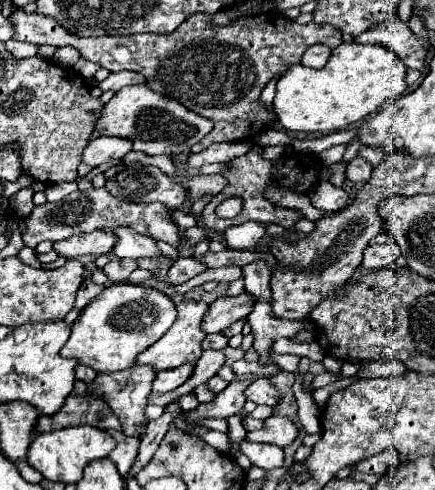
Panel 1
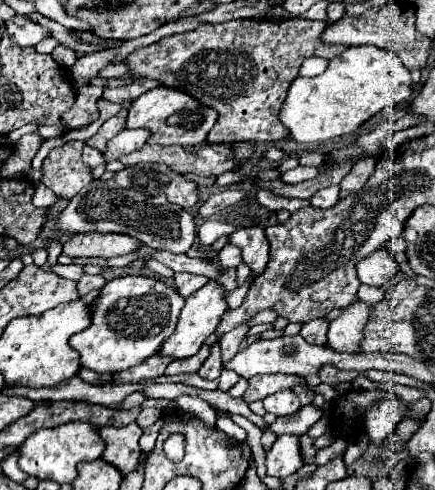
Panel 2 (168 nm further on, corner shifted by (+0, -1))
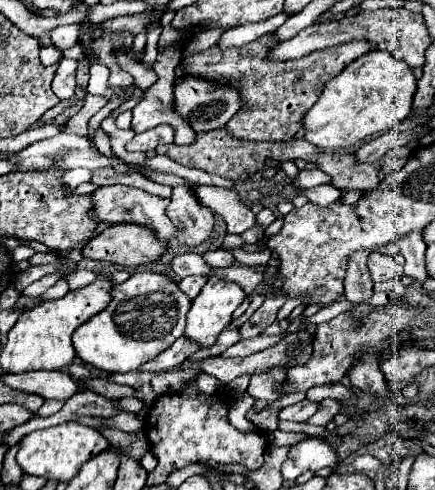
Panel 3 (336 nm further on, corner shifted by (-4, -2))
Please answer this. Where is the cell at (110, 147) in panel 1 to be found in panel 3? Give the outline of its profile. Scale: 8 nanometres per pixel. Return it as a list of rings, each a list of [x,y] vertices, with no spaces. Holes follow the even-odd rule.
[[[157,125],[145,133],[139,133],[135,135],[127,145],[125,149],[127,151],[149,151],[149,149],[155,149],[157,145],[161,143],[171,143],[173,141],[173,127],[171,125]]]

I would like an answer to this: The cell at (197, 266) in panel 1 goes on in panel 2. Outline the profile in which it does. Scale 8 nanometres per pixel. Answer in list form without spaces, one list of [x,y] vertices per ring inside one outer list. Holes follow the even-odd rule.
[[[175,274],[173,280],[175,280],[177,292],[179,292],[183,298],[189,298],[195,290],[199,290],[199,288],[207,282],[207,278],[195,276],[195,274]]]

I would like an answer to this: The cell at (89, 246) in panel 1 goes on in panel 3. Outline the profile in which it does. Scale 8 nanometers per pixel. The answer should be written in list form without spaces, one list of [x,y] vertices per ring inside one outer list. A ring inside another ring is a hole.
[[[111,225],[95,235],[83,249],[85,259],[109,261],[123,267],[137,267],[157,261],[165,253],[167,243],[161,243],[151,229],[141,225]]]

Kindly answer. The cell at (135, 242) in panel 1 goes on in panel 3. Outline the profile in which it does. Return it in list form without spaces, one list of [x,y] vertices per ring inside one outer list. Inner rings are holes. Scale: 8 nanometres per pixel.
[[[231,265],[231,267],[211,267],[211,275],[227,281],[235,281],[245,293],[251,293],[261,281],[263,273],[255,271],[251,267],[241,267],[241,265]]]

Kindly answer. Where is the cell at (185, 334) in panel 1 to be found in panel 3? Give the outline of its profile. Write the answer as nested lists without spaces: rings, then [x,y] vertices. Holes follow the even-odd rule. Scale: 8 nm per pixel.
[[[209,277],[201,293],[193,299],[187,315],[185,337],[199,343],[199,347],[213,345],[219,333],[231,323],[231,315],[243,299],[245,293],[237,283]]]

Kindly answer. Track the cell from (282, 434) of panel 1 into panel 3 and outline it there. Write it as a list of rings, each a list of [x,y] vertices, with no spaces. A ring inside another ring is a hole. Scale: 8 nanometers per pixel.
[[[323,399],[319,403],[319,411],[311,419],[307,419],[307,423],[311,423],[311,425],[327,425],[339,413],[339,407],[341,407],[339,401]]]

